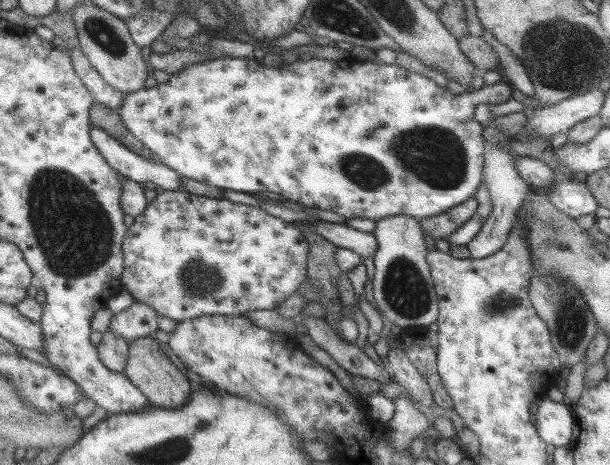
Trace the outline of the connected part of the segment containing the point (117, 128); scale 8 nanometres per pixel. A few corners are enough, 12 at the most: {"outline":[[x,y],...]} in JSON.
{"outline":[[93,103],[91,127],[99,127],[147,160],[154,154],[123,125],[112,109]]}

